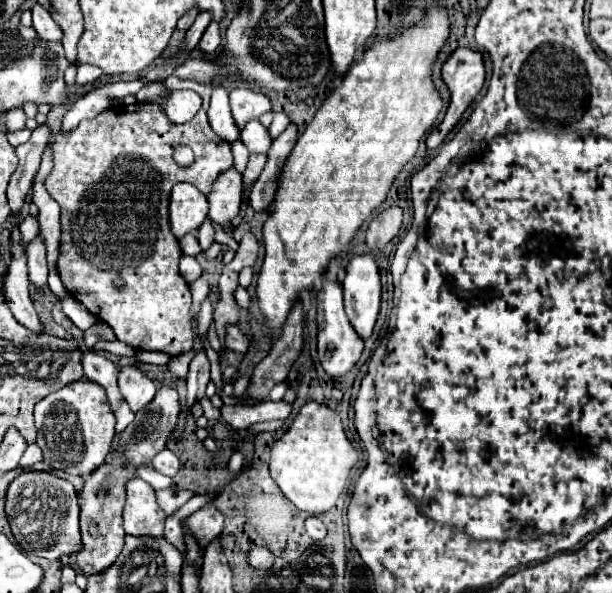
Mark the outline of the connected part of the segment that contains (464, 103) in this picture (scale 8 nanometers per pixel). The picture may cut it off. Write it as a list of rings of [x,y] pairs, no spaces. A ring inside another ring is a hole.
[[[457,48],[453,54],[449,54],[449,58],[443,62],[441,66],[441,78],[443,82],[447,84],[449,92],[451,92],[451,102],[449,102],[449,108],[445,112],[445,118],[443,122],[431,130],[431,134],[427,136],[427,148],[429,150],[435,150],[443,140],[445,136],[453,130],[453,126],[459,122],[459,118],[463,116],[463,112],[467,110],[467,106],[475,100],[475,96],[481,92],[483,88],[483,82],[485,82],[485,66],[483,66],[483,56],[475,50],[469,50],[469,48]]]

